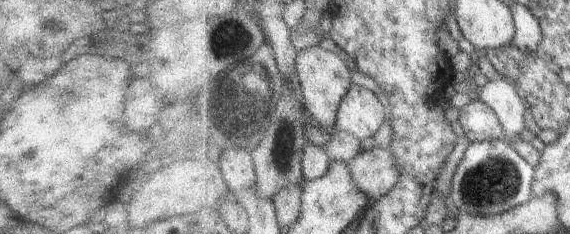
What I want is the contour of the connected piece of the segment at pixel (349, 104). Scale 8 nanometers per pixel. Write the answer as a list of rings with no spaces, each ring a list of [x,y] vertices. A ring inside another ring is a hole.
[[[354,84],[341,103],[336,127],[369,141],[384,127],[387,119],[388,108],[376,92]]]

